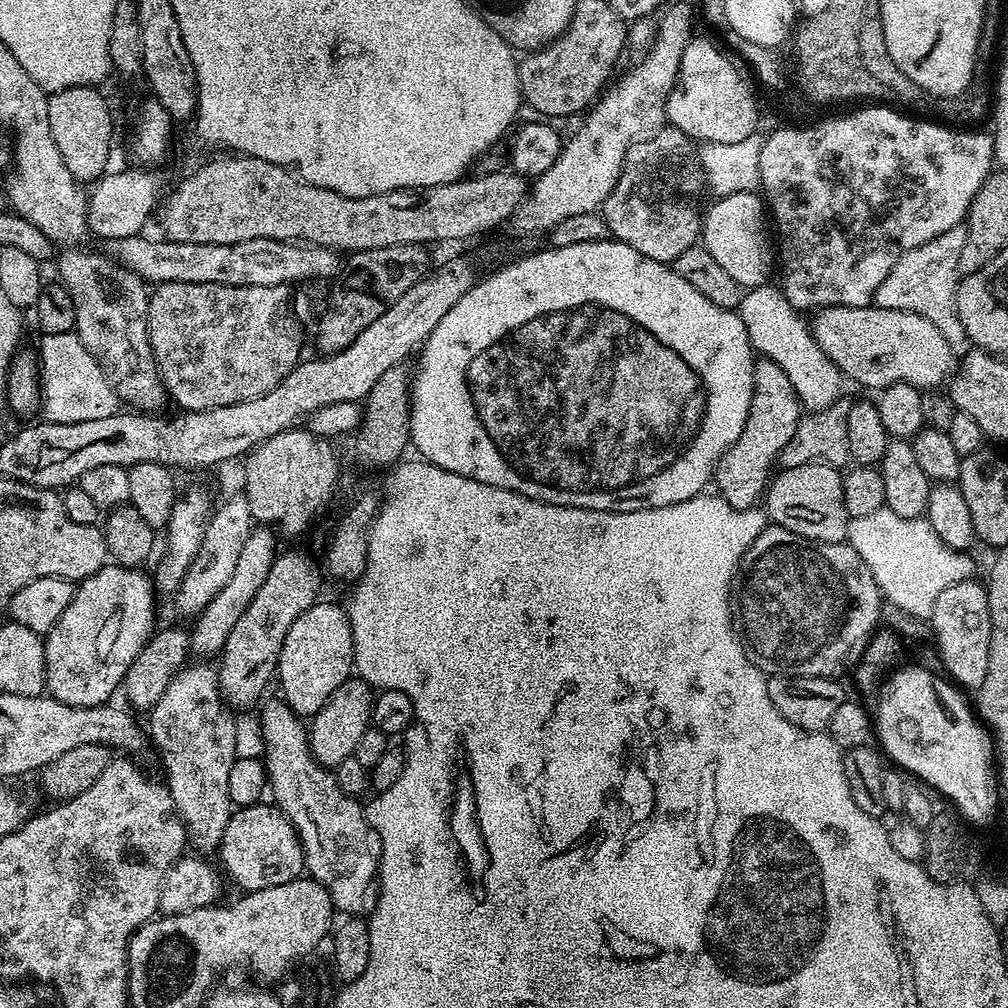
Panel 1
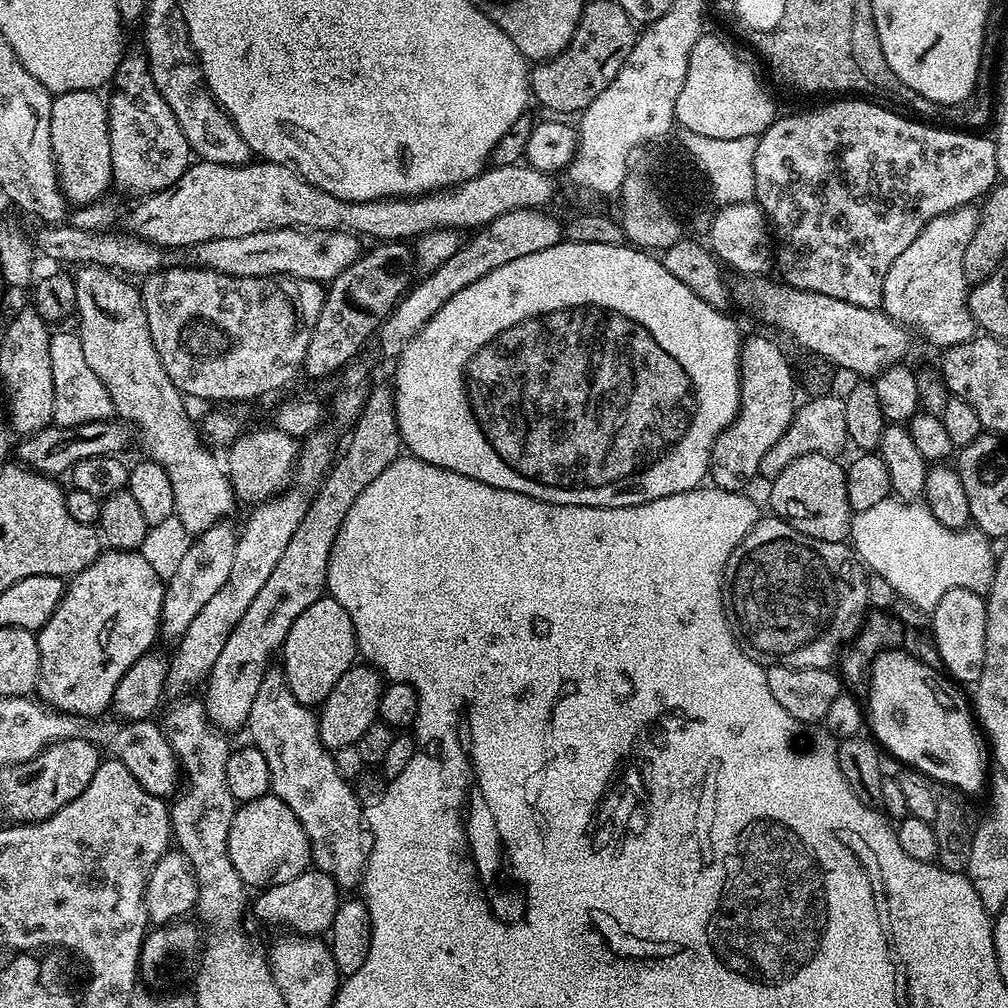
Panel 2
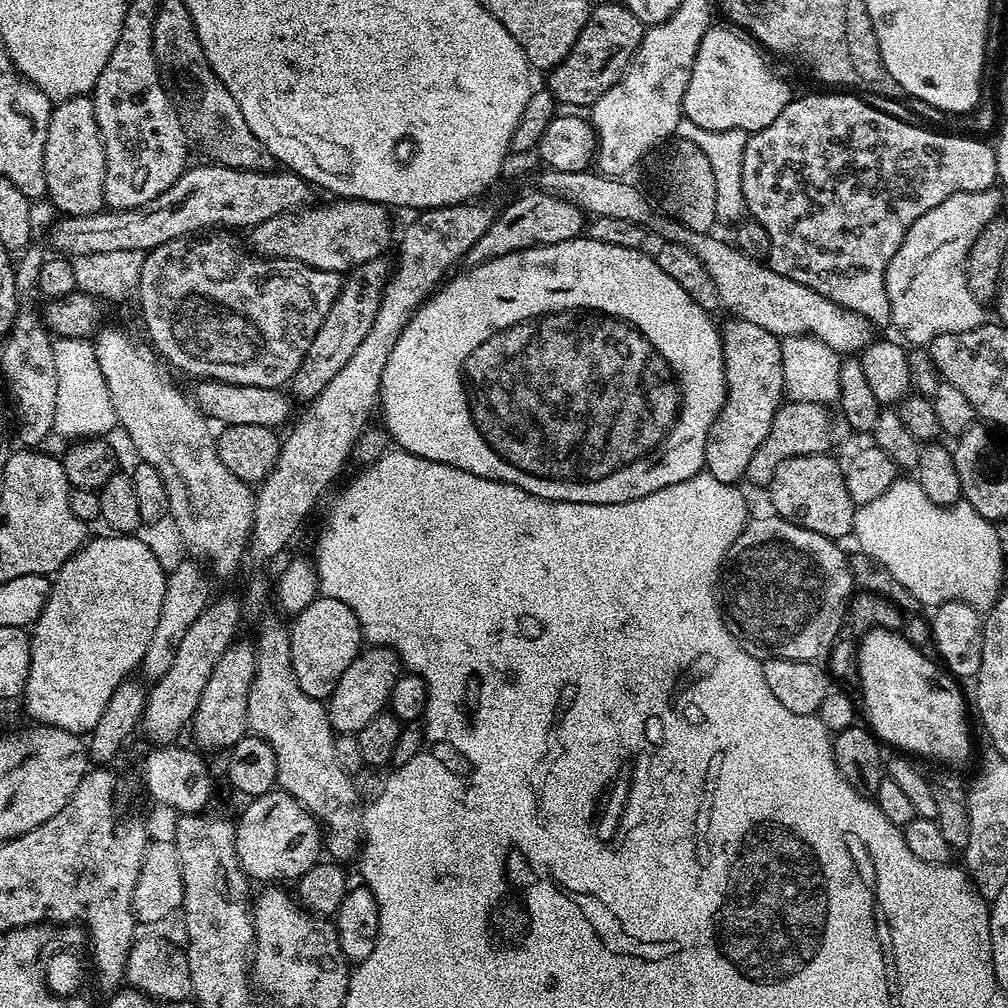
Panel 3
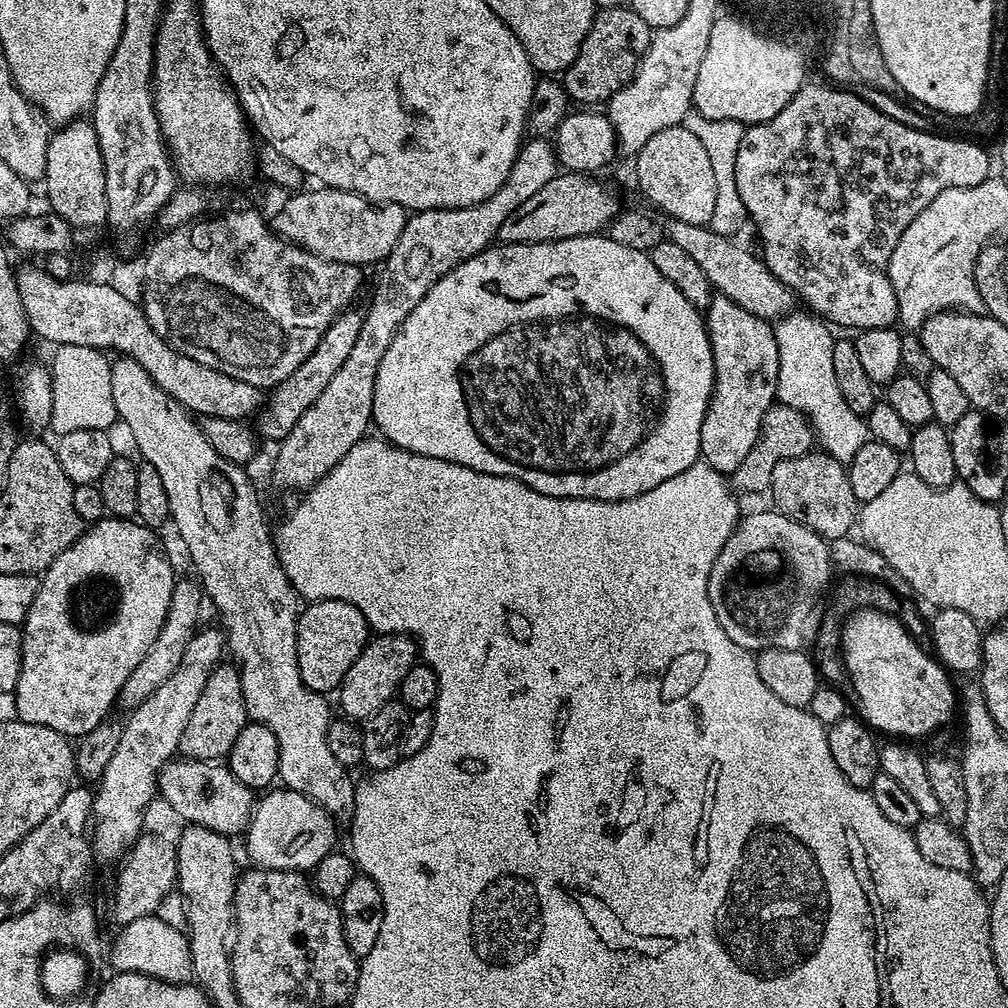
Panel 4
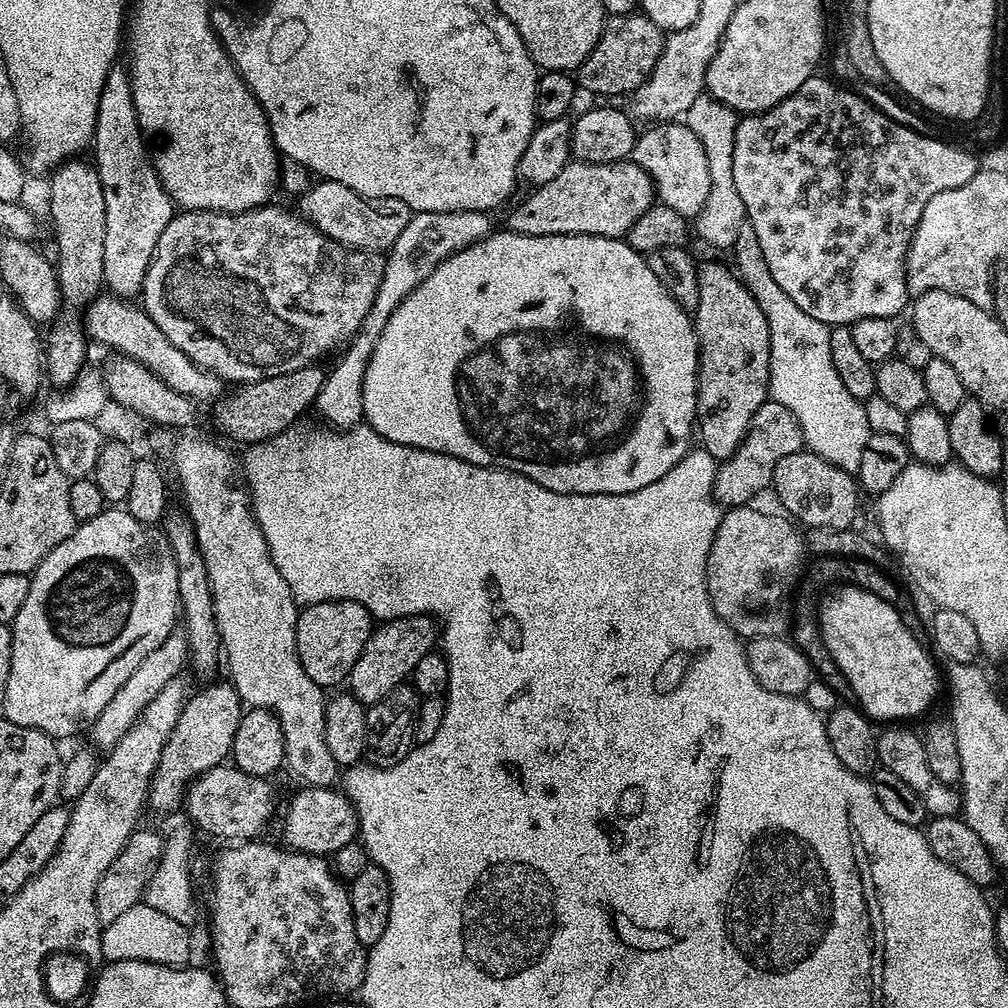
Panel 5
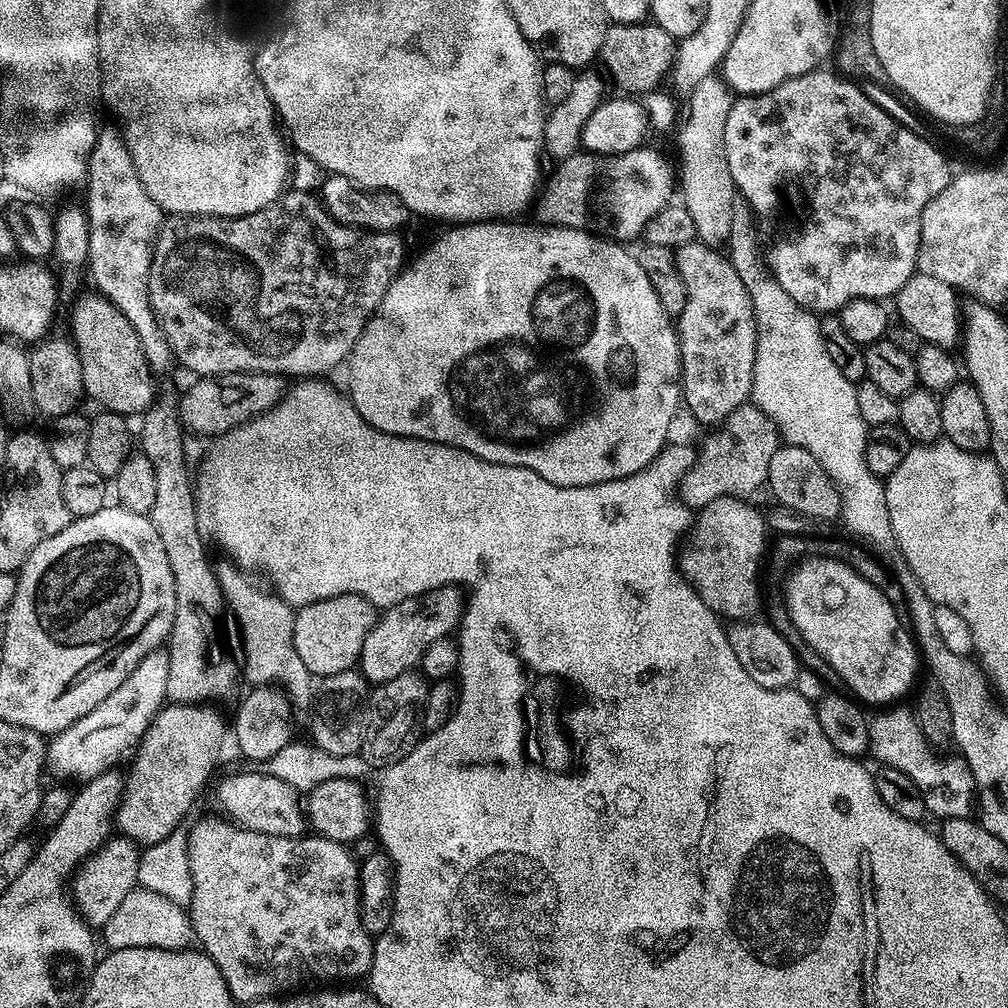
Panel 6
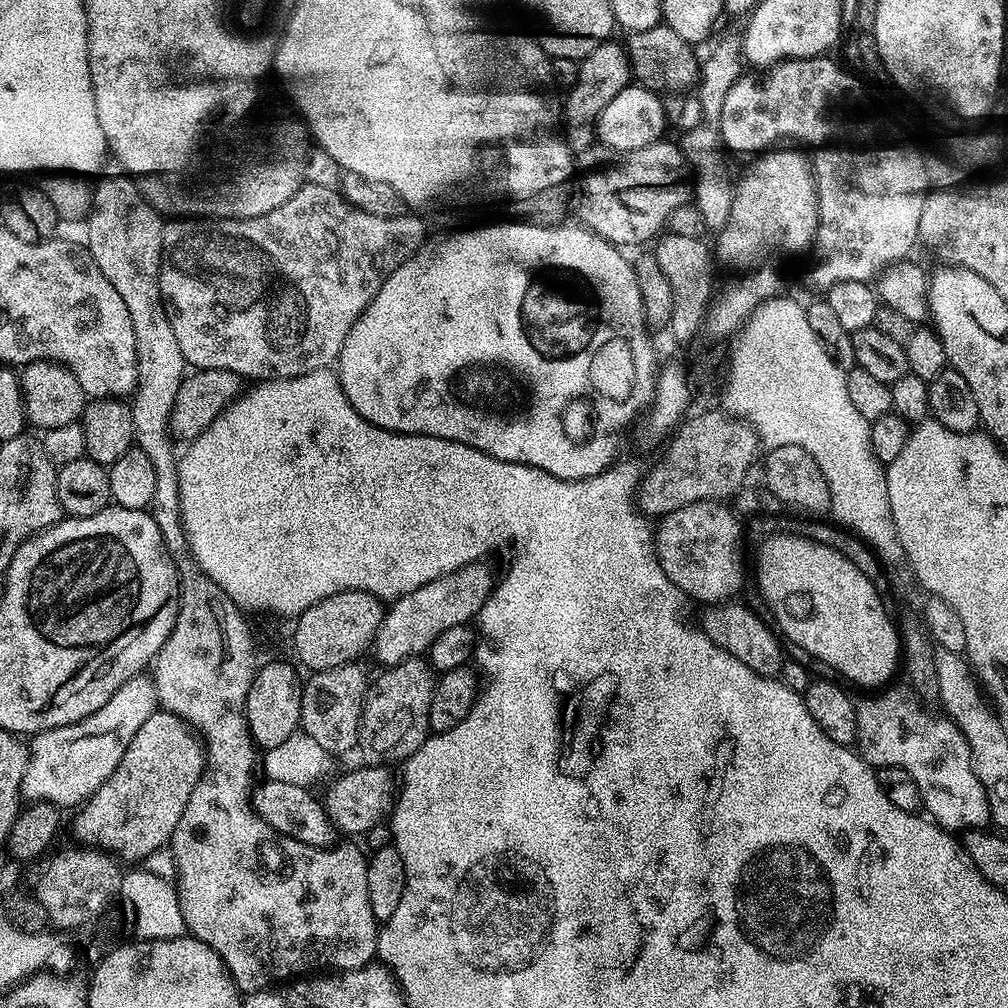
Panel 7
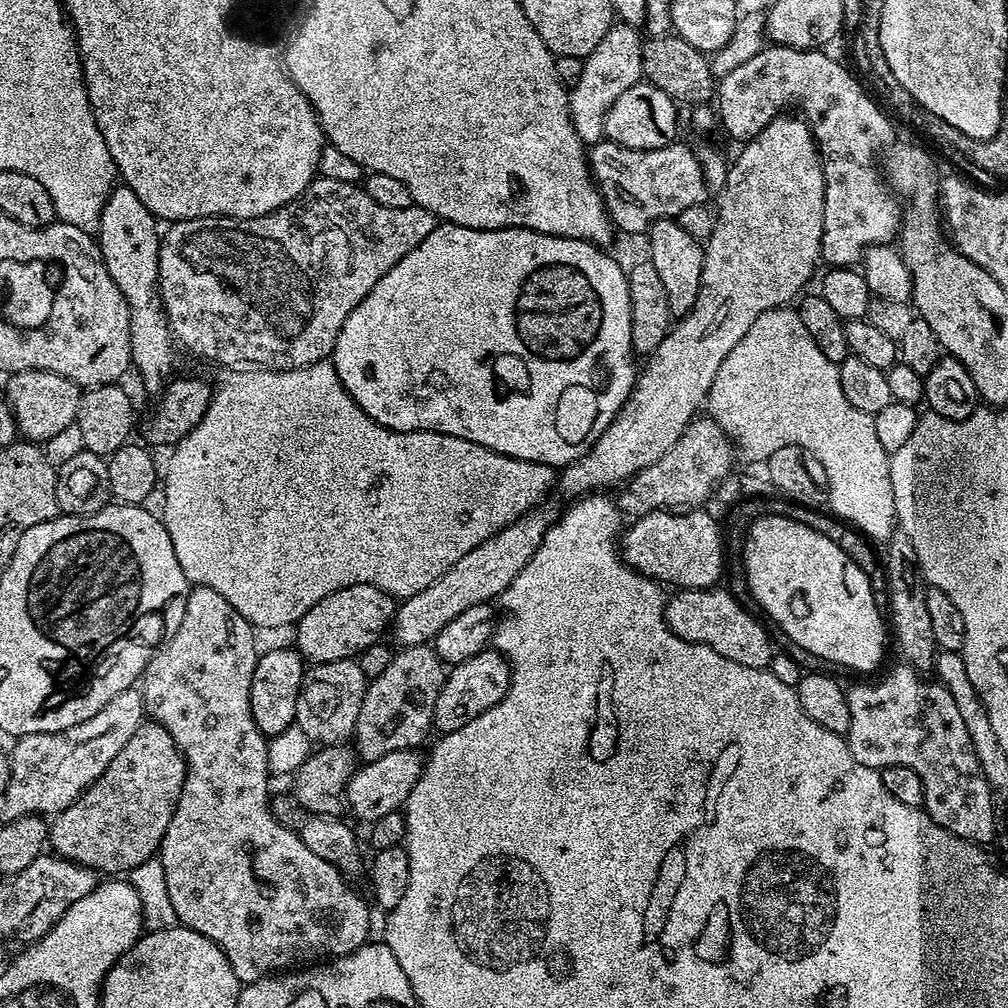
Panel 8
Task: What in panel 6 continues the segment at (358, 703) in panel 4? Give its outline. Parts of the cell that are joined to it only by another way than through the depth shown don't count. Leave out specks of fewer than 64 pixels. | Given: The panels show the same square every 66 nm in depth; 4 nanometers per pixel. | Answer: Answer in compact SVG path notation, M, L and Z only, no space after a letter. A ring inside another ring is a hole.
M449 586L435 588L419 599L403 600L387 609L377 619L376 625L366 634L366 642L362 642L358 671L369 685L375 686L390 682L390 678L398 678L398 674L413 671L419 665L422 654L426 654L426 646L430 642L438 642L438 638L452 636L460 627L460 618L464 614L466 596L459 587Z

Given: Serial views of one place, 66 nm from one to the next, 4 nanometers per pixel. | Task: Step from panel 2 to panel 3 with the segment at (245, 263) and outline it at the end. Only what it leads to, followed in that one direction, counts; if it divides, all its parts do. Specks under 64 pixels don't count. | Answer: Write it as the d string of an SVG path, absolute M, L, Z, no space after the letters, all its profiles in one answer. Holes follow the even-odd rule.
M336 198L333 204L320 204L317 208L305 206L294 212L283 212L266 222L257 224L247 233L251 251L257 256L277 260L302 262L323 272L347 274L374 258L387 253L392 240L389 209L382 204L365 200Z

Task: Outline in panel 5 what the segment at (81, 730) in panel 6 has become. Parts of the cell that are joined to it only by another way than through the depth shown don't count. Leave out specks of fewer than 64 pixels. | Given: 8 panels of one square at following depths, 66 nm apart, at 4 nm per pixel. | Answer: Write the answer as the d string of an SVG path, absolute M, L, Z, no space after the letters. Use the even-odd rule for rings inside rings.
M174 630L158 647L150 650L150 654L146 654L142 658L138 670L134 670L134 674L130 674L130 678L126 678L126 682L122 682L122 690L118 690L118 694L114 694L114 698L110 698L110 702L106 702L106 710L102 710L102 714L98 714L98 718L92 723L90 735L92 735L93 742L91 741L91 743L97 749L110 750L113 748L128 733L130 726L134 726L134 722L138 720L142 710L146 710L146 706L150 706L150 702L154 702L154 698L158 698L158 690L162 690L162 686L166 686L166 682L177 679L183 673L180 671L186 668L189 656L188 634L183 630Z

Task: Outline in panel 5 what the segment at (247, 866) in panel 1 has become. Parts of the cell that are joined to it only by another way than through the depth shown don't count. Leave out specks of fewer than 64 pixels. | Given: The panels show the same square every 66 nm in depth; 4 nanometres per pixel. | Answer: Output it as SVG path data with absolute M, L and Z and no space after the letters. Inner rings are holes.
M331 788L299 789L292 796L288 809L284 812L284 840L291 851L309 852L312 856L327 857L337 852L342 846L357 839L358 825L356 822L356 808L343 791Z

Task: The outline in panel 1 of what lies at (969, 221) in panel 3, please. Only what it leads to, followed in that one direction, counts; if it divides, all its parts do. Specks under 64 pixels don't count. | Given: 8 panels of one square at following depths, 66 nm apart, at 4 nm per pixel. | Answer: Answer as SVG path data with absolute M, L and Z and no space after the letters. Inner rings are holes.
M963 227L951 228L942 234L938 234L938 238L902 254L902 258L898 258L894 270L890 270L890 274L886 274L886 282L882 282L882 286L878 286L874 301L875 307L922 314L922 318L926 318L930 322L934 322L934 326L938 326L942 338L946 338L954 346L959 345L959 340L963 341L965 334L962 322L956 313L956 287L960 285L962 279L958 257L962 255L962 246L965 243L965 229Z

